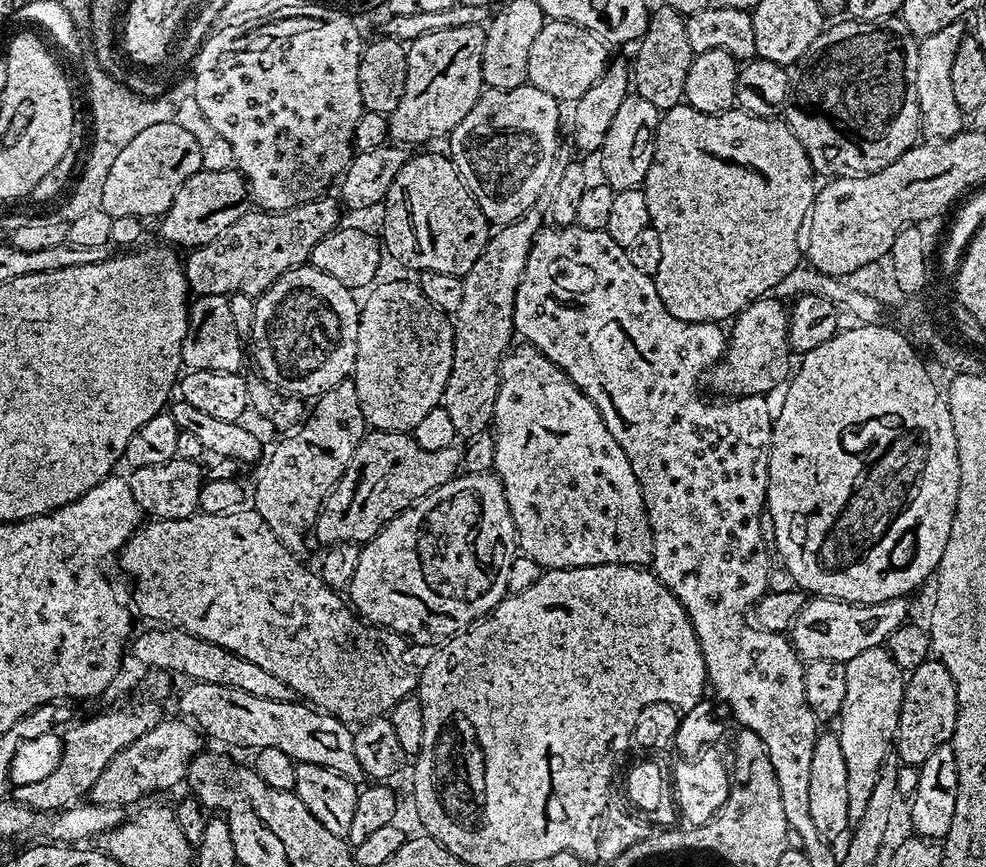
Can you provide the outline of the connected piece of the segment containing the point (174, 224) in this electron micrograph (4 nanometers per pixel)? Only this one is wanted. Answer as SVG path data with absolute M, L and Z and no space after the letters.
M235 167L209 172L198 171L182 182L167 210L162 213L160 232L170 243L181 244L184 250L197 248L199 244L208 244L219 238L226 226L236 220L237 209L241 207L239 204L243 200L246 200L244 175Z

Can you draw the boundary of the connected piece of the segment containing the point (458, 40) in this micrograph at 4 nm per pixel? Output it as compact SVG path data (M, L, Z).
M466 24L453 28L439 28L433 32L422 34L407 45L408 61L406 62L406 76L402 96L398 104L387 117L387 135L393 141L404 146L424 144L435 136L443 137L451 133L462 118L470 112L476 104L482 89L485 87L482 78L482 50L484 49L485 29L480 24Z

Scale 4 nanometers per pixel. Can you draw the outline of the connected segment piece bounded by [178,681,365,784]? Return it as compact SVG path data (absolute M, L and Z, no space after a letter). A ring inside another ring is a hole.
M199 681L187 686L189 688L178 696L181 713L195 721L204 732L208 731L214 739L221 740L224 744L237 744L238 747L249 750L278 746L278 750L290 754L290 758L299 763L330 767L355 784L365 779L364 771L355 757L353 731L339 717L304 702L276 702L225 684Z

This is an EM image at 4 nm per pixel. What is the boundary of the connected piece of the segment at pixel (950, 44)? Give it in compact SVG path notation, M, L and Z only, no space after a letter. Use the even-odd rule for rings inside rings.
M960 22L946 24L919 41L920 53L914 86L920 107L920 126L923 135L928 138L947 138L961 131L966 124L965 113L961 112L957 100L954 99L954 89L950 83L950 66L966 34L962 25Z

